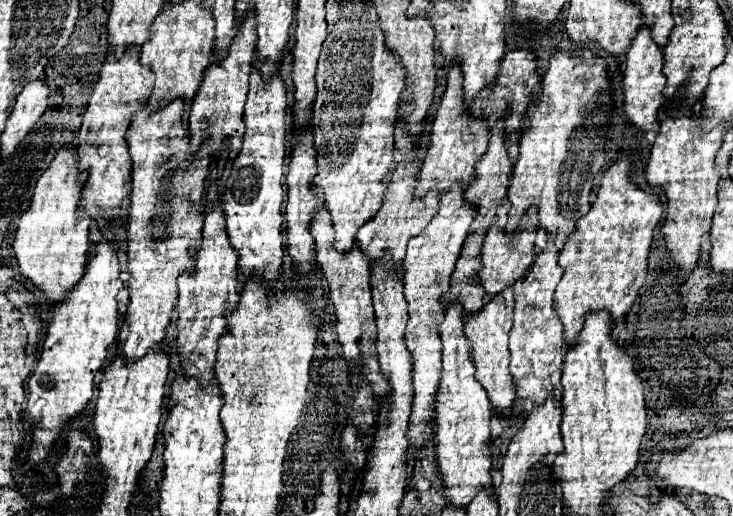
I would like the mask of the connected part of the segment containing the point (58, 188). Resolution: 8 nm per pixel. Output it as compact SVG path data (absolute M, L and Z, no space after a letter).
M64 146L56 152L50 168L40 176L32 204L28 212L20 216L16 238L14 238L14 256L20 268L20 274L32 282L40 292L44 292L46 302L56 306L64 302L68 292L80 282L86 266L86 254L90 248L90 218L86 212L80 212L80 190L84 186L84 172L76 166L78 154L74 148Z

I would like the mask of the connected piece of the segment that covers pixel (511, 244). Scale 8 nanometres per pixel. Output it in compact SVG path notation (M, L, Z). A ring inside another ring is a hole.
M530 210L528 214L524 214L524 226L520 232L512 234L512 238L508 238L500 230L488 230L488 234L484 238L484 246L482 246L482 268L476 274L478 282L486 290L488 298L494 298L504 288L508 288L514 282L518 282L520 278L524 278L524 274L528 272L528 268L534 262L534 230L536 230L536 210Z

